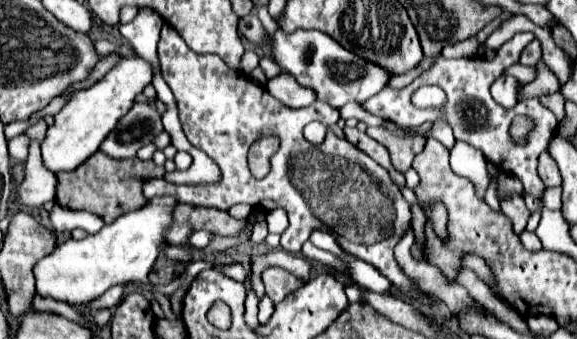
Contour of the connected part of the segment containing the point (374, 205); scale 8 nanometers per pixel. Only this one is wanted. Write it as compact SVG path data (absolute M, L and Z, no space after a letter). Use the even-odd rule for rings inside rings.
M167 22L161 28L159 62L161 62L163 78L169 84L169 88L173 90L173 96L177 100L179 120L181 120L187 140L193 146L201 148L207 156L211 156L219 164L223 178L217 186L215 184L177 186L177 184L165 182L164 178L149 178L149 180L143 178L141 180L143 194L147 198L175 196L179 202L187 202L187 204L195 204L195 206L211 206L211 208L219 208L219 210L229 210L233 204L239 204L239 202L249 204L251 208L263 208L263 210L285 208L289 214L289 228L281 234L283 250L299 254L301 246L309 240L313 230L329 232L337 240L337 244L341 246L343 252L347 252L349 256L355 256L367 264L373 264L381 274L385 274L403 298L415 300L423 310L433 308L431 296L421 292L421 288L401 270L401 266L397 264L397 260L393 256L393 248L405 236L405 232L411 228L413 214L411 214L411 206L401 196L401 192L395 186L395 182L391 180L389 172L383 166L379 166L375 160L371 160L365 152L361 152L357 146L353 146L345 138L337 138L335 134L327 134L327 138L321 146L311 146L305 140L305 136L303 136L305 124L309 124L311 120L321 122L321 104L319 102L315 102L307 108L299 108L299 110L291 110L291 108L283 106L279 100L275 100L265 90L265 86L255 84L239 70L231 70L217 54L195 54ZM261 136L277 136L281 142L279 150L283 150L283 156L275 152L275 156L271 158L271 172L265 178L257 180L249 172L247 152L249 152L251 144L255 140L259 140Z

